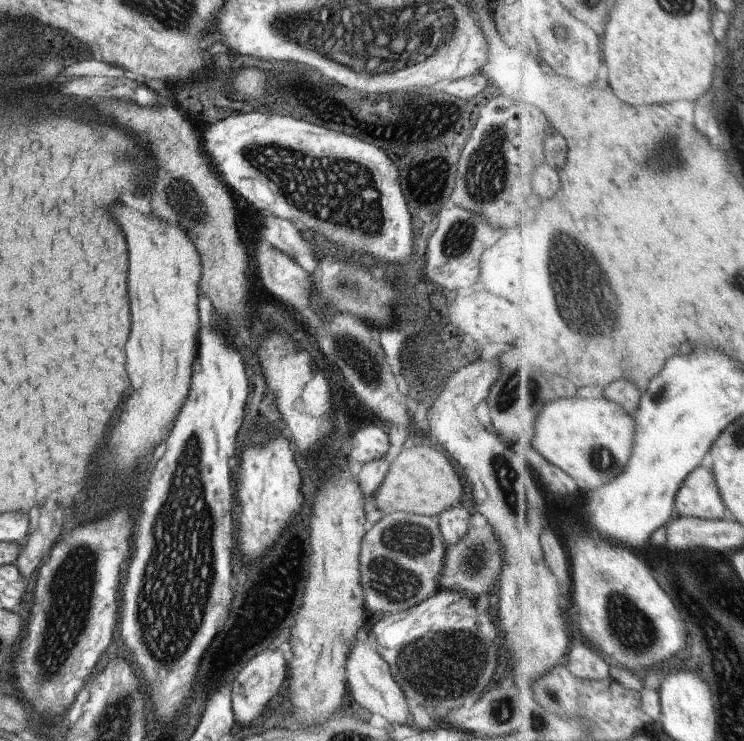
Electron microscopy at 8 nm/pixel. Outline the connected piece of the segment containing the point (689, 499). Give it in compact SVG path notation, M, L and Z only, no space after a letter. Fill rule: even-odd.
M696 468L688 474L677 495L677 510L680 516L725 519L727 510L724 510L725 502L715 479L711 468Z

